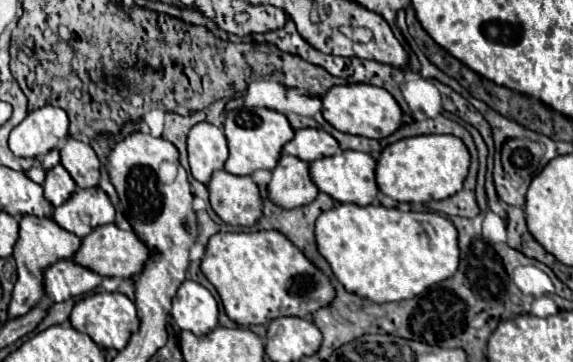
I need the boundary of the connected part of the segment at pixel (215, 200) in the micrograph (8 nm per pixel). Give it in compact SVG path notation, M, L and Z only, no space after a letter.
M214 172L210 184L212 210L230 226L254 226L262 216L262 196L252 176Z

